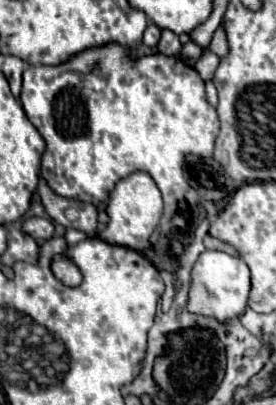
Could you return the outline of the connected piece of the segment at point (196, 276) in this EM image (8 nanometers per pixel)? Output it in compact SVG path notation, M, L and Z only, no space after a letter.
M207 249L199 255L199 259L191 271L191 279L193 281L191 281L191 289L189 289L189 311L213 315L219 321L223 321L227 317L237 317L245 311L251 279L249 279L249 267L241 259L231 257L225 251Z

